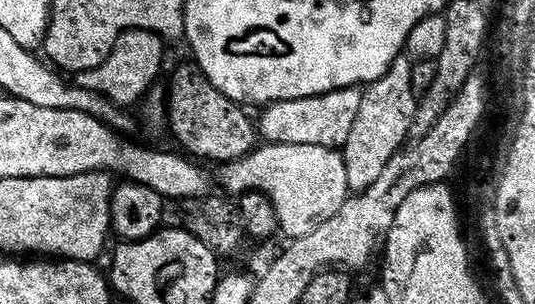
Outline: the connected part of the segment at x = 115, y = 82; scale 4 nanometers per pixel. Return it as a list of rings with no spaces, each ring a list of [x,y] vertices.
[[[125,31],[115,43],[113,53],[97,69],[78,76],[79,86],[107,96],[116,105],[128,105],[144,98],[156,86],[159,70],[163,67],[165,41],[151,31]]]

